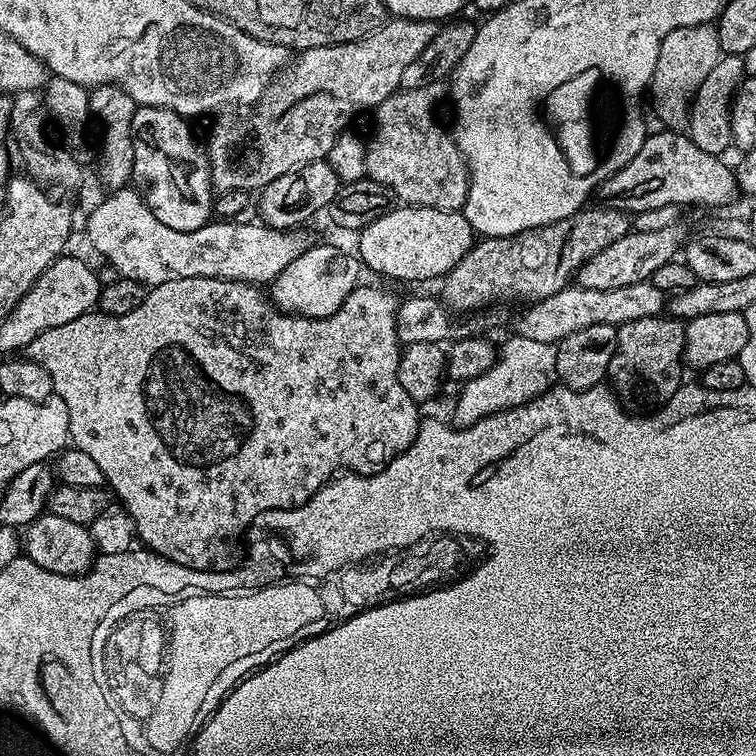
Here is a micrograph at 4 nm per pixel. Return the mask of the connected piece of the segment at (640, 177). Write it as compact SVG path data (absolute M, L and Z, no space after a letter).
M659 131L653 136L652 133L645 135L640 149L629 158L626 166L610 179L601 180L598 189L601 205L635 214L675 204L705 204L708 208L720 208L738 196L736 173L723 164L725 161L721 157L698 150L684 132Z

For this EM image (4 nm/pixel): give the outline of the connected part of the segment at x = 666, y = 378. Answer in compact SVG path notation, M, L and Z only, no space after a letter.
M661 314L638 318L638 322L626 322L616 328L616 345L607 379L617 397L629 396L640 404L652 404L648 406L659 406L671 400L686 380L684 326L685 321Z

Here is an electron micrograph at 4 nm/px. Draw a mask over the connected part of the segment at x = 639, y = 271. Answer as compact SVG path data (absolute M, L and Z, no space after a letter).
M683 223L665 226L663 230L650 230L638 232L630 230L618 242L612 242L590 262L586 262L576 273L574 280L581 288L590 290L618 290L618 286L630 286L633 282L651 280L656 270L661 269L667 263L675 261L678 253L686 243Z

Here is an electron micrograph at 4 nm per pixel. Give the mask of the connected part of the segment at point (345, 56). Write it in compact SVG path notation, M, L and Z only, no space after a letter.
M392 18L377 32L371 32L361 40L303 49L297 55L300 57L297 58L296 65L294 60L291 67L279 77L280 85L278 80L275 86L269 87L264 97L257 100L251 109L252 132L247 132L244 128L236 128L232 132L231 126L224 120L218 121L213 126L212 133L208 136L208 144L206 140L213 189L217 193L239 188L259 190L274 182L274 178L282 178L282 174L290 174L290 170L298 170L310 162L325 159L330 146L334 146L341 132L351 125L348 123L359 112L364 112L367 108L368 111L375 110L386 98L390 98L390 94L398 91L406 66L410 66L410 62L414 62L414 58L418 58L418 54L422 54L426 46L430 46L430 38L434 38L437 27L437 21L434 20Z

